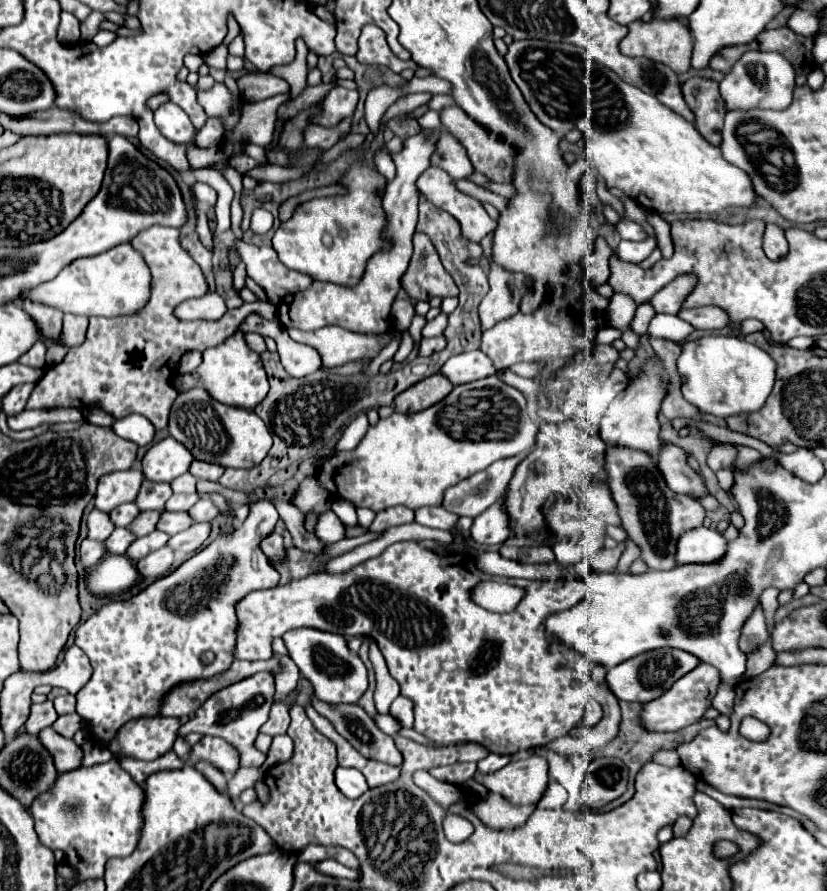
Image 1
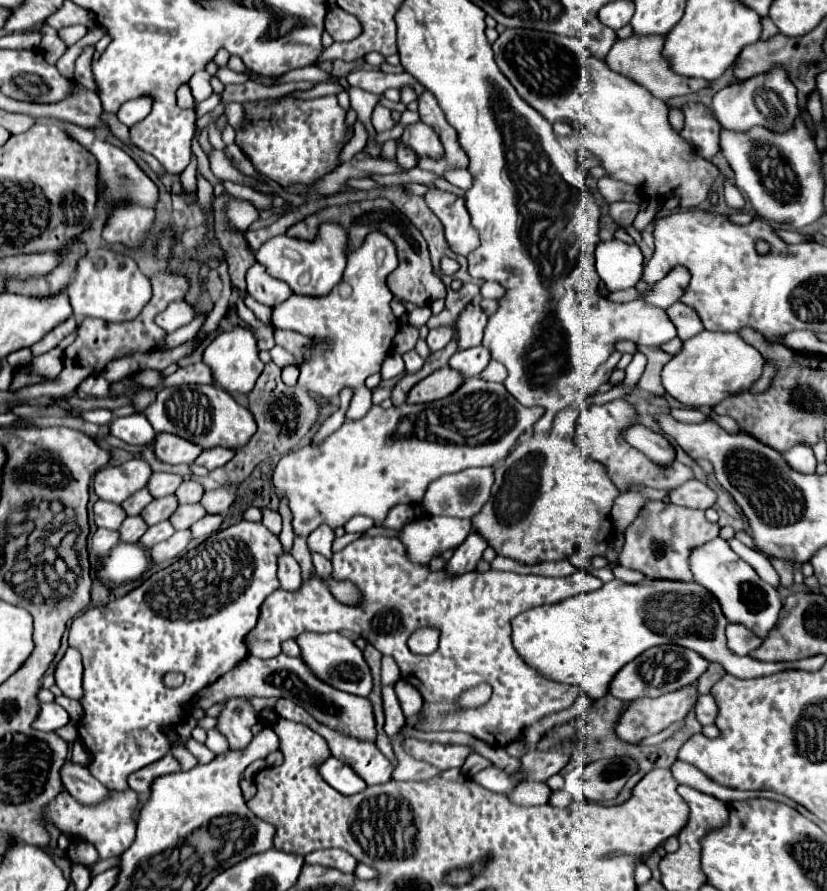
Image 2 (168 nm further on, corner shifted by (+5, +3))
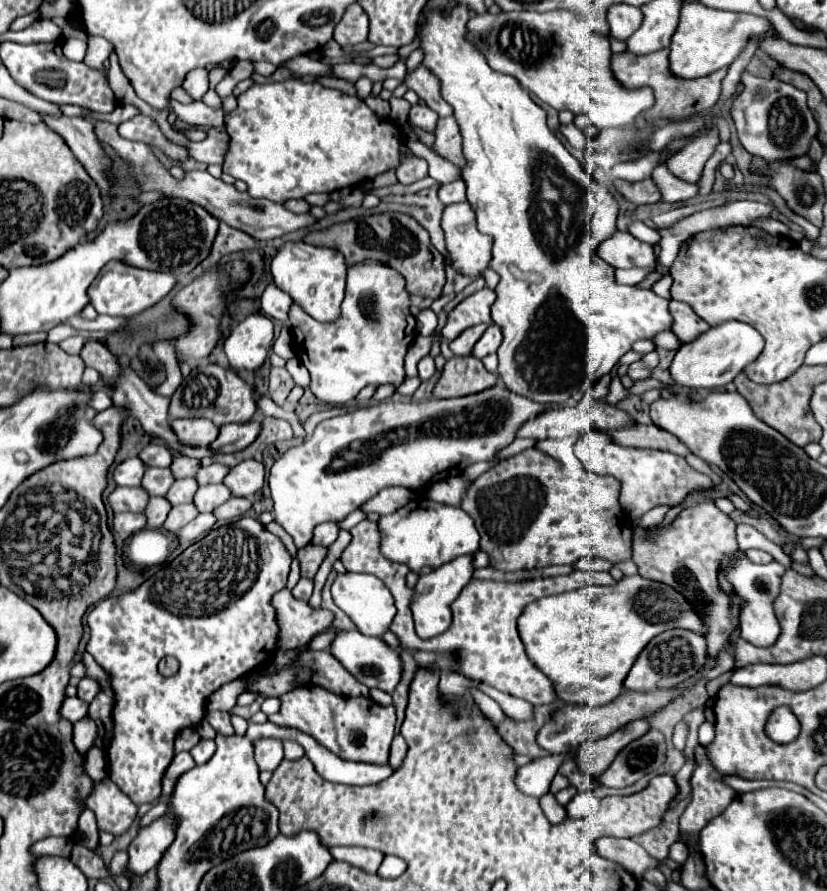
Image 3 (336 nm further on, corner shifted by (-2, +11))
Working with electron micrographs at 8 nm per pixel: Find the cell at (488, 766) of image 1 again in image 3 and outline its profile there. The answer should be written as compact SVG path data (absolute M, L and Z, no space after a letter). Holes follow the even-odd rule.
M570 753L536 757L532 763L526 763L522 767L518 767L516 769L516 777L514 777L516 787L526 795L542 797L550 789L550 781L552 781L554 773L558 771L558 765L562 761L566 761L568 755ZM550 765L556 765L556 767L550 767Z

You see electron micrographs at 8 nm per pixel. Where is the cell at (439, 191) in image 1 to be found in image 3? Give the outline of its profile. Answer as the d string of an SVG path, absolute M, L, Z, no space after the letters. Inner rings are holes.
M468 201L444 207L442 229L446 235L446 249L454 259L454 267L464 275L478 275L488 267L492 237L476 229L476 215Z

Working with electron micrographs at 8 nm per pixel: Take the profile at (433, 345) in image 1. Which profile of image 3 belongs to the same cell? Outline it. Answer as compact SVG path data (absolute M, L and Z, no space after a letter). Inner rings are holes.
M488 287L476 291L474 295L466 297L464 301L460 301L450 313L448 313L448 321L442 329L444 339L450 343L454 341L462 331L466 331L472 325L478 323L490 323L490 307L496 299L496 293Z

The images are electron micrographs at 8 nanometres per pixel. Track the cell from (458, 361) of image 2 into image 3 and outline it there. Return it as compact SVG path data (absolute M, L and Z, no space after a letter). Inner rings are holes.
M492 325L492 327L488 327L486 333L478 339L478 343L476 343L474 349L472 349L472 355L478 357L478 359L482 359L482 357L486 357L486 355L490 355L490 353L496 353L496 349L500 347L500 343L502 343L502 333L500 333L500 329L498 329L496 325Z

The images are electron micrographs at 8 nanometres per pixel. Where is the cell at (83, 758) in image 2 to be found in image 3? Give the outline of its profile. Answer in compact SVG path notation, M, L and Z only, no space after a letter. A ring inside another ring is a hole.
M92 745L88 751L86 751L86 757L84 757L84 771L90 779L100 779L100 777L106 777L104 773L104 765L106 765L106 757L104 757L104 751L100 751L100 747Z

